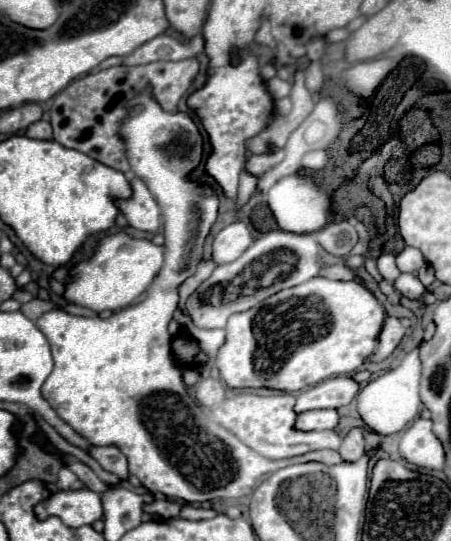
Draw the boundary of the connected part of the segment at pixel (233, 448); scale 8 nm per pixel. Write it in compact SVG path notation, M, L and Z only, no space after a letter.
M149 92L137 96L133 104L141 104L143 110L137 116L127 118L123 122L121 138L125 140L125 150L133 174L147 184L153 198L161 206L163 226L165 226L165 262L159 274L155 276L153 284L149 286L147 298L143 302L123 308L105 320L97 316L95 318L71 316L59 308L45 312L37 320L37 328L49 340L55 362L53 372L49 374L49 378L41 388L43 398L51 404L51 408L59 414L61 420L65 420L77 434L87 438L91 444L117 446L127 456L129 474L137 476L145 488L161 492L165 496L179 498L187 504L207 502L215 498L243 498L253 492L255 484L263 476L289 464L311 462L311 460L329 466L339 464L341 456L337 450L317 450L289 460L267 460L249 446L245 446L235 434L221 428L213 420L205 418L201 406L189 394L185 394L183 402L185 386L181 382L181 372L173 366L171 360L171 350L169 350L171 334L167 332L167 326L169 320L173 318L173 312L177 310L179 284L195 272L195 266L203 258L203 244L211 224L217 218L219 198L209 186L197 186L195 182L187 180L189 172L197 168L203 156L203 140L197 122L181 112L175 114L163 112Z

